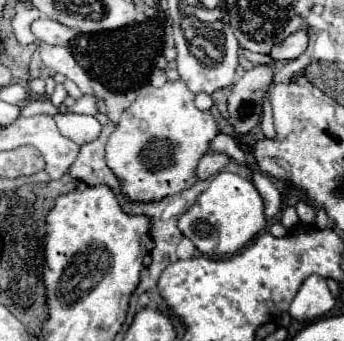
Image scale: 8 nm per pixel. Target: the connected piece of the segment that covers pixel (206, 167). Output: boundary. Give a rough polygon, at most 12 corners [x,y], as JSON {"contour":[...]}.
{"contour":[[205,153],[197,165],[197,179],[205,181],[231,159]]}

